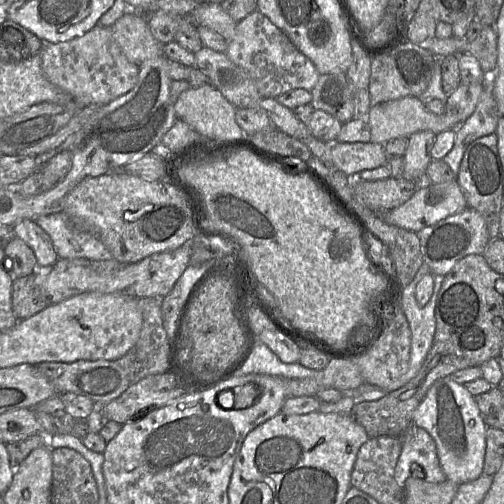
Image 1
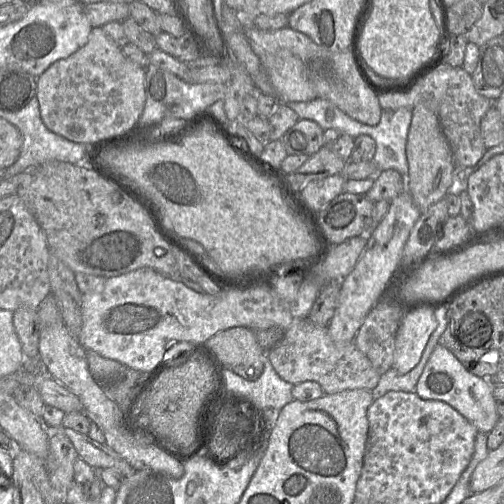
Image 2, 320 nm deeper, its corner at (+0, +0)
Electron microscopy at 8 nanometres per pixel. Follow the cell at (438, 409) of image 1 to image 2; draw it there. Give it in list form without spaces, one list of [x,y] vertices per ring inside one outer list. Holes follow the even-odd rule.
[[[438,344],[419,377],[415,393],[423,400],[447,403],[470,421],[478,432],[488,434],[500,418],[492,390],[490,383],[470,373],[451,351]]]

